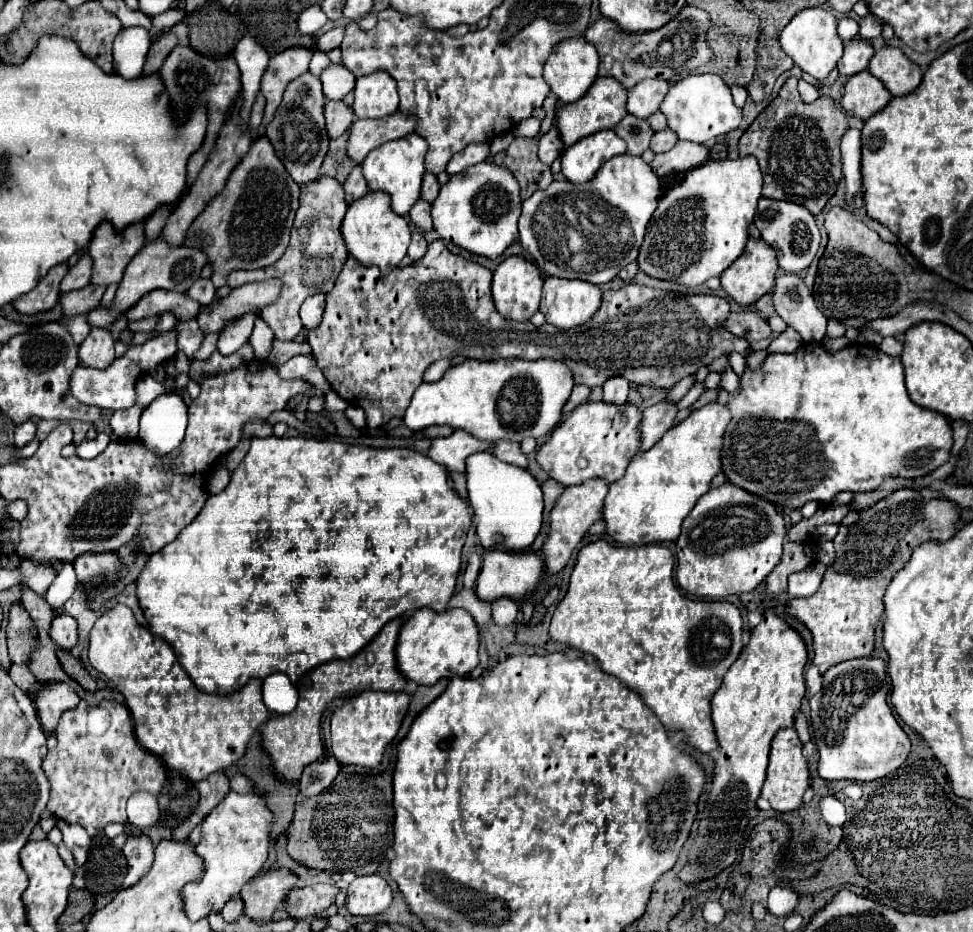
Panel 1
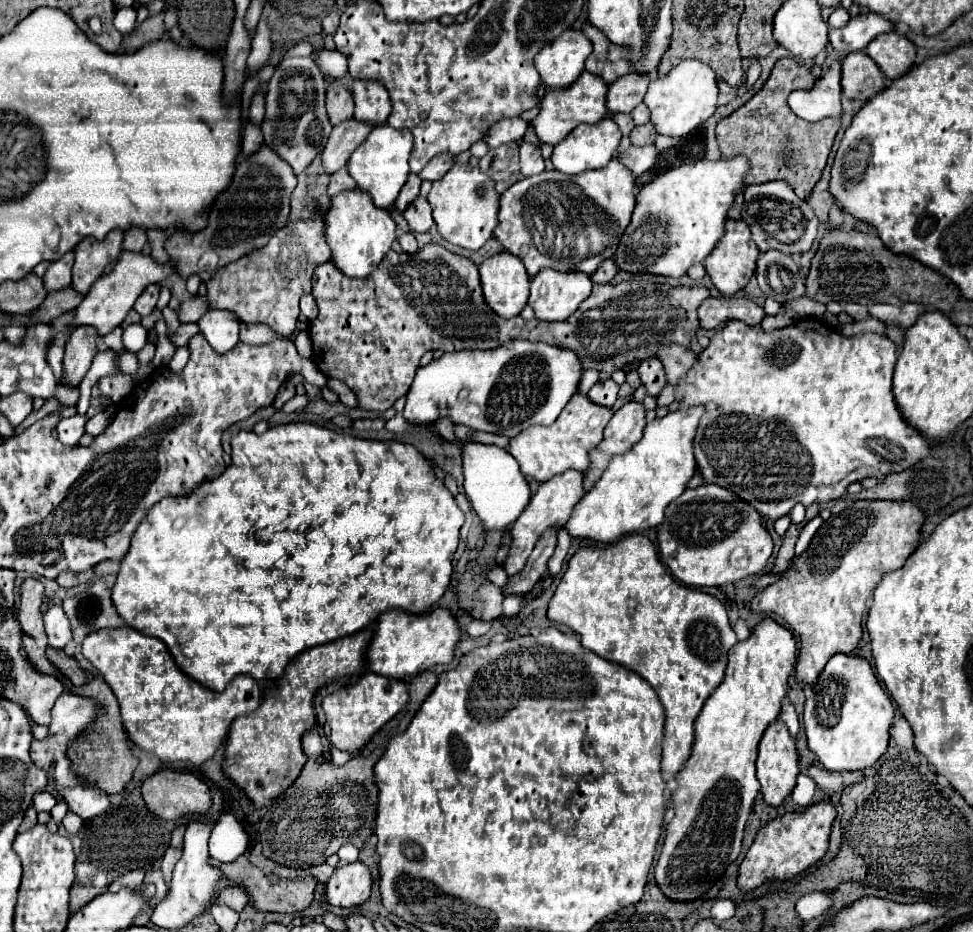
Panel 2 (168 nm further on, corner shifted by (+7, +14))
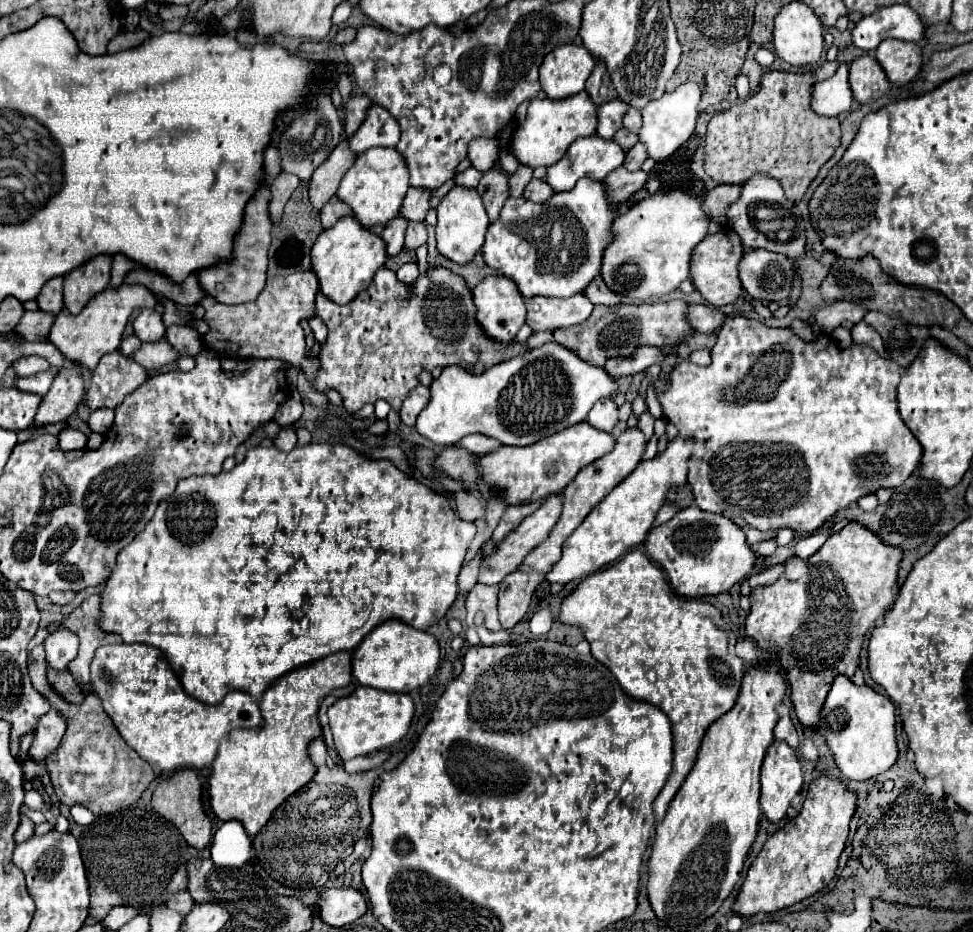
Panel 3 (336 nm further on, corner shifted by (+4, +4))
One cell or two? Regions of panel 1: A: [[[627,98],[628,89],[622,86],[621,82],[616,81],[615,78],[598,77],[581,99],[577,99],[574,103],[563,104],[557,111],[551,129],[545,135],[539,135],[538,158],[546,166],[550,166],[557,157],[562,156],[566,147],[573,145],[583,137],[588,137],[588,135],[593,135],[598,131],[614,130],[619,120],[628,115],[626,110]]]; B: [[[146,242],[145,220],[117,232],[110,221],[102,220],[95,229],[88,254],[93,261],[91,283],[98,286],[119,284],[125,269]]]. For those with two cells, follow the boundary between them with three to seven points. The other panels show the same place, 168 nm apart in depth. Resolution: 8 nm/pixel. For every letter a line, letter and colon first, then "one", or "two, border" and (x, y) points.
A: two, border (555, 122), (560, 138), (566, 146)
B: one

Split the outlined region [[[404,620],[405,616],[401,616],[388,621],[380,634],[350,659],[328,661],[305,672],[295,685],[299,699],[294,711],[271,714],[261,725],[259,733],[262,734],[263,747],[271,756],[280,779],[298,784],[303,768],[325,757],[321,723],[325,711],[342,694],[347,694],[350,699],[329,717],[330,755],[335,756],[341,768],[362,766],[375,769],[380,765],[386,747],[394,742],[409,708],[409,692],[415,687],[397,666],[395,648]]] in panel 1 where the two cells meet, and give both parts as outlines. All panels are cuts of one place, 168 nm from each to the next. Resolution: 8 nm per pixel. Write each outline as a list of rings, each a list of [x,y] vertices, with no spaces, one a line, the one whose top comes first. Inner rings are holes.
[[[405,616],[388,621],[380,634],[365,645],[357,655],[345,660],[323,663],[305,672],[296,683],[299,699],[294,711],[286,714],[271,714],[260,727],[263,747],[271,756],[277,776],[285,782],[298,784],[305,766],[322,760],[325,747],[321,723],[325,711],[342,694],[353,696],[363,691],[374,692],[411,692],[415,684],[401,673],[397,666],[395,648]]]
[[[363,691],[353,695],[348,702],[337,708],[329,717],[331,727],[330,755],[335,756],[341,768],[362,766],[377,768],[386,747],[394,742],[402,719],[409,708],[409,692]]]

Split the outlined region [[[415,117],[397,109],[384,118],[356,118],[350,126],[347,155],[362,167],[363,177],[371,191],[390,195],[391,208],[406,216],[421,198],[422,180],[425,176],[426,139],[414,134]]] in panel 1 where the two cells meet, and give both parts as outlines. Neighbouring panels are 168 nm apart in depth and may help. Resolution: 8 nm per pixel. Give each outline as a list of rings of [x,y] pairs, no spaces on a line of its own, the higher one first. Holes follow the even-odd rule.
[[[397,109],[384,118],[356,118],[350,126],[347,155],[353,162],[362,163],[370,151],[414,133],[415,117]]]
[[[411,133],[405,137],[387,141],[370,151],[360,166],[363,177],[371,191],[383,191],[390,195],[391,208],[395,213],[406,216],[413,205],[421,198],[422,180],[425,176],[425,154],[428,148],[426,139]]]

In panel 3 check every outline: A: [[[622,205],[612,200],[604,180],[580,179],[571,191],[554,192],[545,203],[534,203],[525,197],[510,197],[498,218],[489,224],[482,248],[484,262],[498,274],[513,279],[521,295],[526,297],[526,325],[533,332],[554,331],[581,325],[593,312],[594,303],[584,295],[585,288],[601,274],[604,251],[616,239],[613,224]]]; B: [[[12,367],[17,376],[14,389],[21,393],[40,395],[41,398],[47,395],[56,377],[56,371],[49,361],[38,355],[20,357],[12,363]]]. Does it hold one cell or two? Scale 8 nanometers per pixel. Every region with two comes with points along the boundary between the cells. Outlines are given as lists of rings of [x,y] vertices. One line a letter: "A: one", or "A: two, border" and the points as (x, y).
A: two, border (583, 292), (574, 292), (565, 297), (536, 295), (526, 298)
B: two, border (53, 370), (35, 373), (17, 377)

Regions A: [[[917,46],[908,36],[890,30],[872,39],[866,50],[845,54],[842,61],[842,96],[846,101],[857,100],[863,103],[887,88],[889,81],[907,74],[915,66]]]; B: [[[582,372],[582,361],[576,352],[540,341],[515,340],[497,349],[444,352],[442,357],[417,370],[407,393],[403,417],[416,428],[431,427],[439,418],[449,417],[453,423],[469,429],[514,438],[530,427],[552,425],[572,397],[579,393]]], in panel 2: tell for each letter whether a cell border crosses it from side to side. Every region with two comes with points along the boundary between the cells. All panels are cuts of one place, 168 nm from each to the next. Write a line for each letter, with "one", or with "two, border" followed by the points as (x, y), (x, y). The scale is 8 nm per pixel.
A: two, border (865, 50), (877, 66), (888, 82)
B: one

